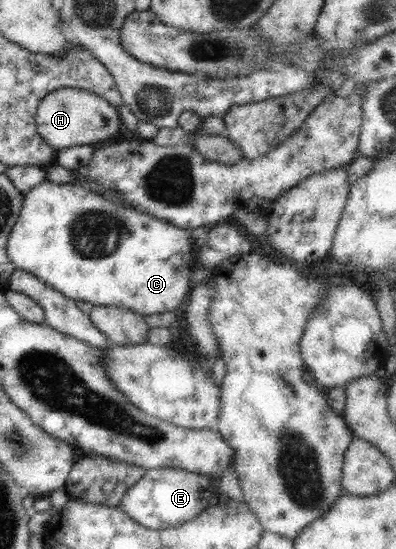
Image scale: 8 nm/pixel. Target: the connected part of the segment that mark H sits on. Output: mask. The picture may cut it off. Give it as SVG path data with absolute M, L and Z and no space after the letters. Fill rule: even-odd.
M60 88L40 100L35 115L37 132L56 151L70 146L93 144L124 139L119 110L103 97L80 88Z

